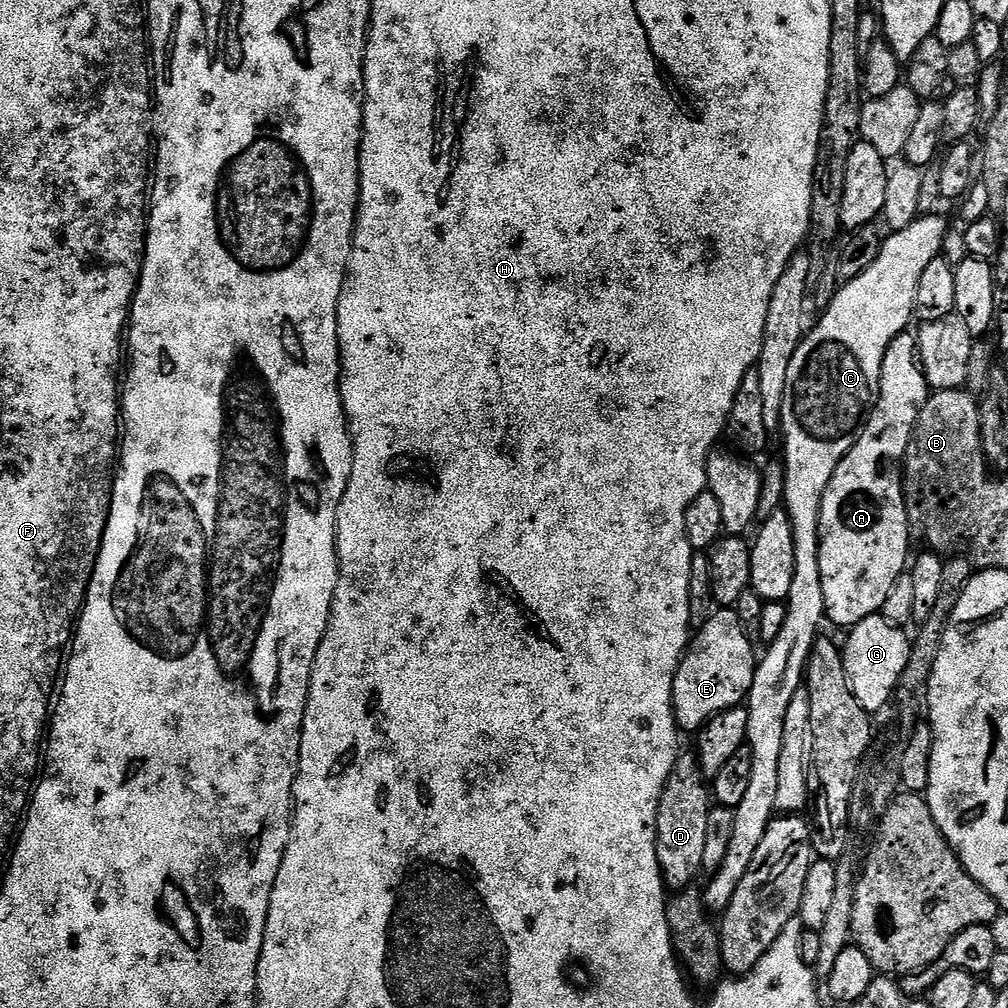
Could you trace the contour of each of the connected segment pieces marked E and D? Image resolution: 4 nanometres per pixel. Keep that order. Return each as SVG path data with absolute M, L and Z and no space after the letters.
M728 606L713 611L710 622L691 637L672 687L672 709L685 733L699 733L710 718L747 701L758 663L758 652L752 646L754 640L747 636L739 614Z
M695 751L686 752L677 755L670 770L670 778L666 778L662 798L658 802L656 853L660 877L669 893L693 887L697 883L696 875L704 872L702 857L706 846L706 822L710 822L710 810L714 807L710 799L709 781L700 769Z

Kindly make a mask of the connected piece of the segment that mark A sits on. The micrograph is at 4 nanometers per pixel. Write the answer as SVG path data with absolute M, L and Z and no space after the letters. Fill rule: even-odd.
M905 330L890 342L886 358L882 362L880 394L861 427L854 446L844 456L844 461L834 470L830 486L822 498L820 511L820 557L822 570L822 598L827 623L837 624L850 630L858 622L877 615L886 598L889 598L894 582L905 575L910 564L908 556L908 507L904 501L904 478L901 461L904 459L918 414L930 395L928 380L918 359L918 340L911 331Z

